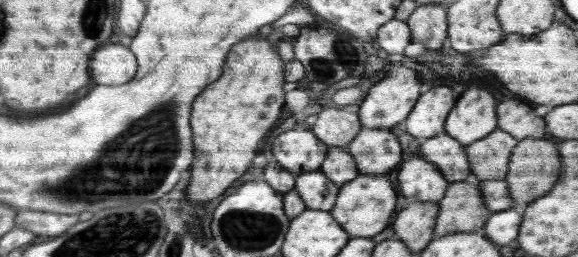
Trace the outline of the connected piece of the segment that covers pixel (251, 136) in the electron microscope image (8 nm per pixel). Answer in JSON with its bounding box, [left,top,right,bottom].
[187,38,285,204]

